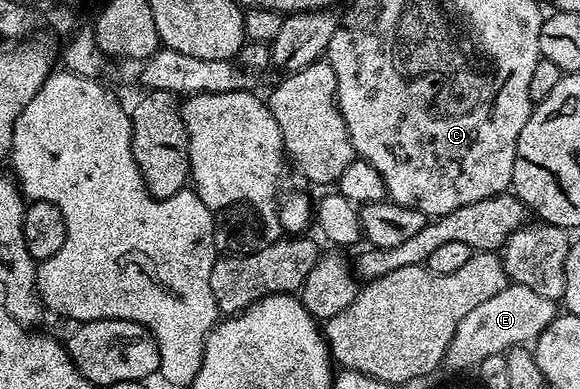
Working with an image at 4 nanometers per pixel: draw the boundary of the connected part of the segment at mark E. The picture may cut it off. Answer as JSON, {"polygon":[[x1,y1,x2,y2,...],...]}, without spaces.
{"polygon":[[509,283,505,289,498,291,498,295,474,307,474,311,458,323,458,331,454,331,454,339,450,339,446,365,452,369,468,369,471,365,472,368,478,367,482,359,490,355,507,354,509,349,527,346,535,342,546,327,550,327,557,315,557,302,546,299,546,295,538,295,538,291,530,291,530,287]]}

